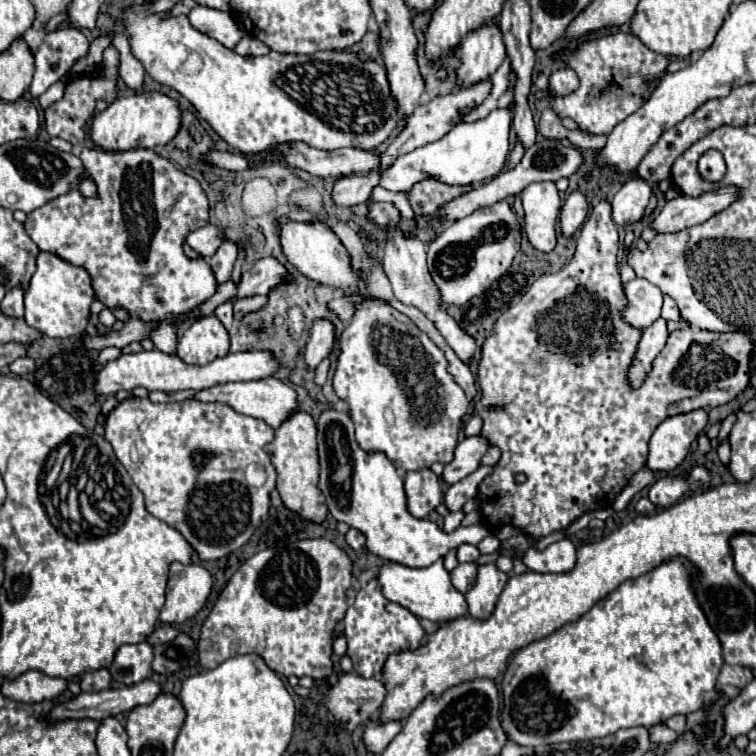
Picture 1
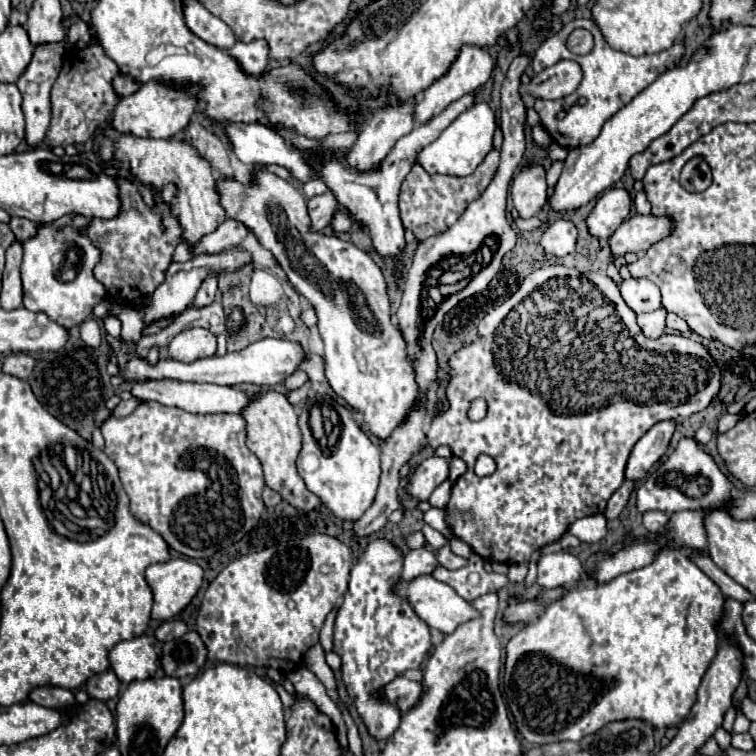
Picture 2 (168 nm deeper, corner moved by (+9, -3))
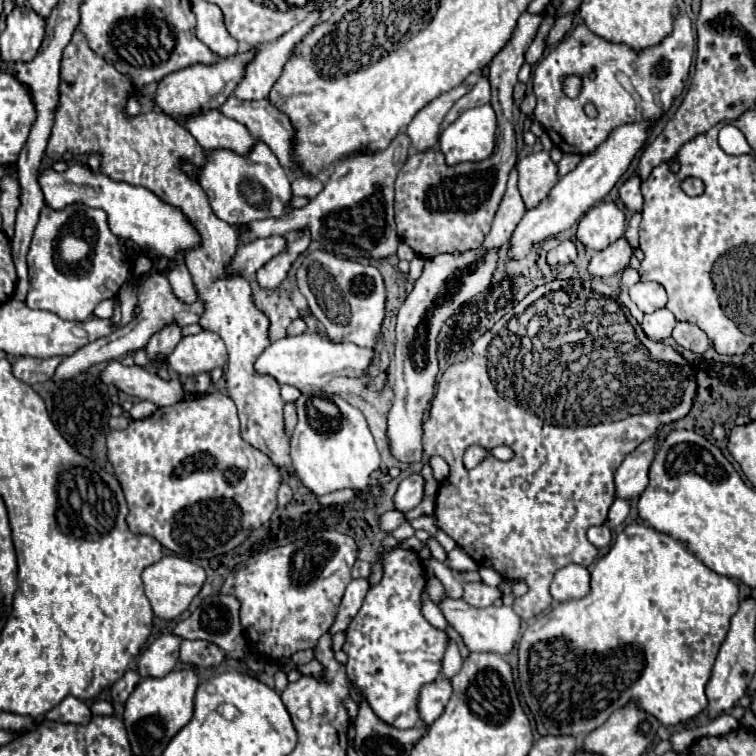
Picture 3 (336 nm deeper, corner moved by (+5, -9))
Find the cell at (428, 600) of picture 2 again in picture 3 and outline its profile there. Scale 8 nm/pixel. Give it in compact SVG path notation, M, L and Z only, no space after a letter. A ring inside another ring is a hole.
M444 597L440 603L438 603L442 615L446 617L448 625L452 625L456 629L456 633L462 637L464 645L470 649L470 651L492 651L492 653L508 653L514 643L516 643L516 637L520 633L520 617L514 613L512 607L484 607L484 609L478 609L478 607L472 607L468 605L464 599L452 599L452 597Z

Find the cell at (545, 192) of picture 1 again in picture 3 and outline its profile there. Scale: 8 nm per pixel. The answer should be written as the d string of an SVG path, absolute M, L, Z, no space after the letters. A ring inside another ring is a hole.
M548 151L532 153L518 161L518 189L526 209L534 209L544 201L550 189L558 183L558 169Z

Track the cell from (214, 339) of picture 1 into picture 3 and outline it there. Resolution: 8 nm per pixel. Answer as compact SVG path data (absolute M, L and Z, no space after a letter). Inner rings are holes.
M202 331L198 335L182 337L166 361L174 373L188 377L202 371L212 371L214 367L222 367L226 359L228 355L222 339L212 331Z

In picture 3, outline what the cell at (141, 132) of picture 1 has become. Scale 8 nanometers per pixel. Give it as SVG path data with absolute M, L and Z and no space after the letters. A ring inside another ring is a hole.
M252 51L246 53L236 53L230 59L218 59L218 63L214 65L192 65L186 69L180 69L176 73L166 75L154 93L154 105L162 109L162 113L170 115L172 119L176 119L178 123L188 121L190 117L194 117L196 113L202 111L212 111L218 109L236 89L236 85L240 83L242 75L244 75L244 67L248 63L248 59L252 59Z

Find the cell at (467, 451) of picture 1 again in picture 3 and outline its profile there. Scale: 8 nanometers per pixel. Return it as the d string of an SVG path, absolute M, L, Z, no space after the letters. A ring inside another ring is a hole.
M414 473L398 485L398 491L394 495L394 505L398 511L408 511L414 509L422 499L424 499L424 477L420 473Z

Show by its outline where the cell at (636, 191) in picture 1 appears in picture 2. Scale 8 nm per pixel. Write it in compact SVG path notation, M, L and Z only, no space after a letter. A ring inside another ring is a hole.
M606 189L586 217L588 233L598 239L608 239L618 225L630 217L630 207L630 195L624 189Z

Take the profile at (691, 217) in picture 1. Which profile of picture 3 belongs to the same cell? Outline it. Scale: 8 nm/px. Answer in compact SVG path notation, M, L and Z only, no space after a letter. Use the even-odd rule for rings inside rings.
M620 237L610 247L606 247L606 249L602 249L602 251L598 251L598 253L592 255L588 271L594 277L610 277L610 275L622 273L628 267L630 257L634 255L634 251L636 249L628 243L628 239Z

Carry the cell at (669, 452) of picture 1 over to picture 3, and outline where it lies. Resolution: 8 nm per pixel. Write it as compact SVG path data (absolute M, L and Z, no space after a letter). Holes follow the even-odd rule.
M648 439L638 445L616 471L616 497L638 497L648 485L648 471L656 457L656 439Z

